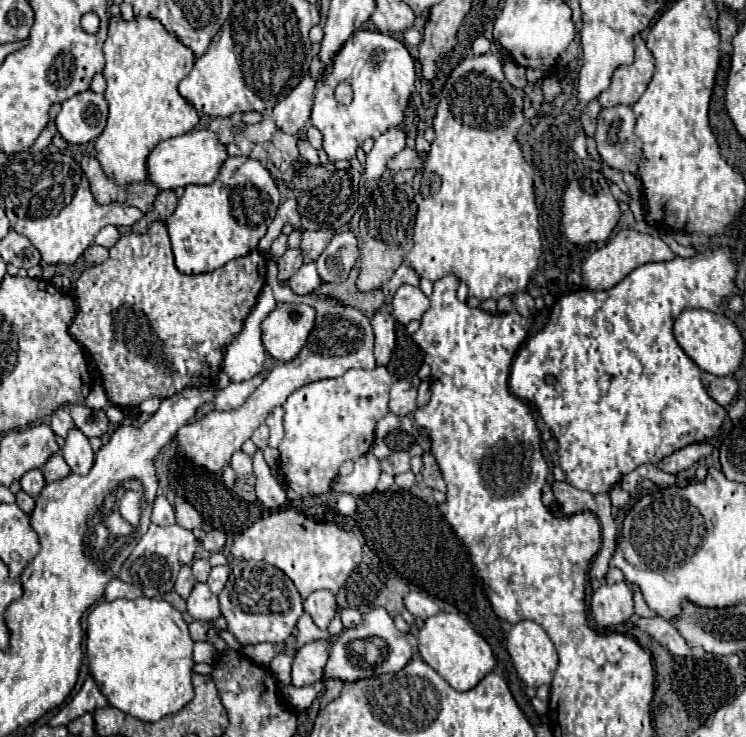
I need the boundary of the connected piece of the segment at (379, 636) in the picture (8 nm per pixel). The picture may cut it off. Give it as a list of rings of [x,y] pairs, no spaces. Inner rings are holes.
[[[384,607],[372,609],[368,615],[362,617],[362,621],[350,629],[344,629],[330,651],[330,659],[324,667],[324,677],[318,681],[322,687],[324,681],[328,679],[338,679],[338,681],[360,681],[364,677],[374,677],[380,673],[398,673],[408,665],[412,659],[412,647],[408,645],[406,637],[396,629],[392,617]]]

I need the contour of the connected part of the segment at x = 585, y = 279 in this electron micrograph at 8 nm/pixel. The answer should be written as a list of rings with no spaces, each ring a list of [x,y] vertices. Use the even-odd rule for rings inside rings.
[[[626,229],[626,231],[616,233],[604,247],[596,249],[584,261],[584,265],[582,265],[582,285],[586,289],[592,289],[592,291],[610,289],[616,283],[620,283],[628,273],[632,273],[636,267],[650,263],[650,261],[670,261],[670,259],[674,259],[674,253],[670,251],[670,247],[660,237],[638,233],[634,229]]]

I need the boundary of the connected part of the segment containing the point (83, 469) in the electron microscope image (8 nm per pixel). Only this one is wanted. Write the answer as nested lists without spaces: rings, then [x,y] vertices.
[[[72,429],[66,437],[66,445],[62,447],[62,457],[70,465],[72,473],[86,475],[92,469],[94,451],[88,443],[88,437],[80,433],[80,429]]]

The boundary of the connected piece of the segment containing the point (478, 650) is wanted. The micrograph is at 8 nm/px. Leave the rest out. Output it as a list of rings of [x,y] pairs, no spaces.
[[[438,613],[430,619],[426,619],[424,627],[418,633],[418,645],[420,645],[420,657],[438,675],[442,675],[456,691],[470,691],[496,665],[492,647],[486,643],[486,639],[482,635],[478,635],[466,619],[462,619],[460,615],[454,615],[454,613]]]

